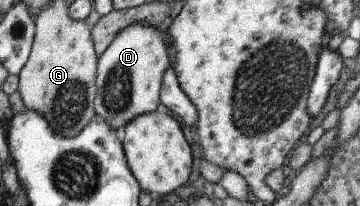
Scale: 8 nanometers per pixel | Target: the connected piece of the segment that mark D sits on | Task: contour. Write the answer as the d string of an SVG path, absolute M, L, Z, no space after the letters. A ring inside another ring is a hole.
M135 22L119 30L110 44L107 44L104 52L97 56L95 95L93 98L95 114L104 118L111 127L121 130L131 118L156 110L159 104L161 80L165 70L169 67L167 47L166 32L159 32L154 25Z

